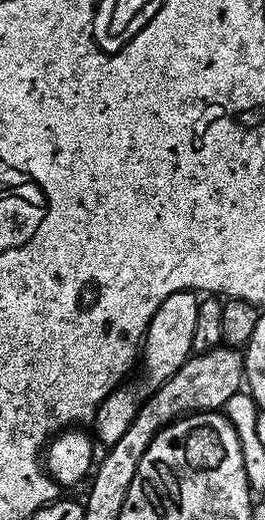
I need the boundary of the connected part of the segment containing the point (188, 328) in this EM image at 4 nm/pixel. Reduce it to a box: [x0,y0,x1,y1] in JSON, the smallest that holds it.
[92,290,200,448]

